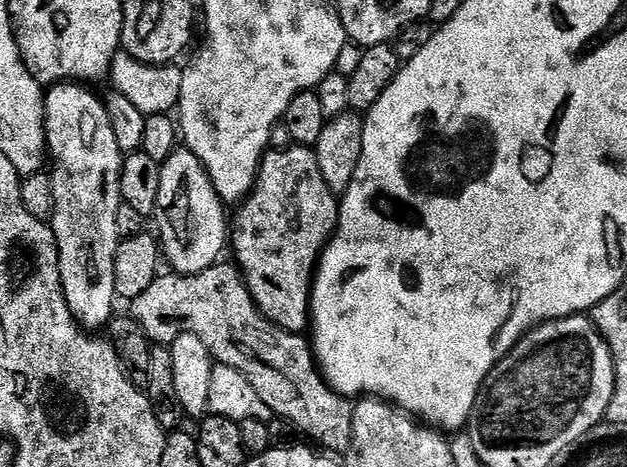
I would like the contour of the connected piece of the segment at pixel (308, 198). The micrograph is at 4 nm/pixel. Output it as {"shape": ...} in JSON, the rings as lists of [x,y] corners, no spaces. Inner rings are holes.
{"shape":[[[297,143],[289,147],[291,149],[275,148],[263,160],[253,193],[240,205],[238,226],[232,229],[232,253],[234,249],[237,264],[248,276],[258,308],[289,333],[302,333],[312,317],[312,286],[320,258],[339,224],[340,197],[330,190],[328,174],[313,148]]]}

